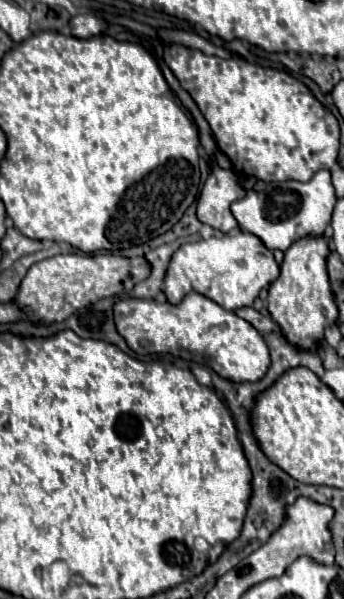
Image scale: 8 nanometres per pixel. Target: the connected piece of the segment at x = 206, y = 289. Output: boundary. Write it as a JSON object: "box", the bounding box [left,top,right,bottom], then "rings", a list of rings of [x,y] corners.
{"box":[163,230,279,311],"rings":[[[213,230],[211,239],[195,241],[181,245],[171,261],[169,269],[165,273],[163,281],[163,293],[171,305],[177,305],[187,293],[195,291],[209,299],[213,299],[217,305],[221,305],[227,311],[237,311],[241,307],[253,305],[255,297],[263,287],[273,283],[279,277],[279,265],[273,259],[273,253],[251,233],[247,231],[235,231],[235,233],[222,233]]]}

